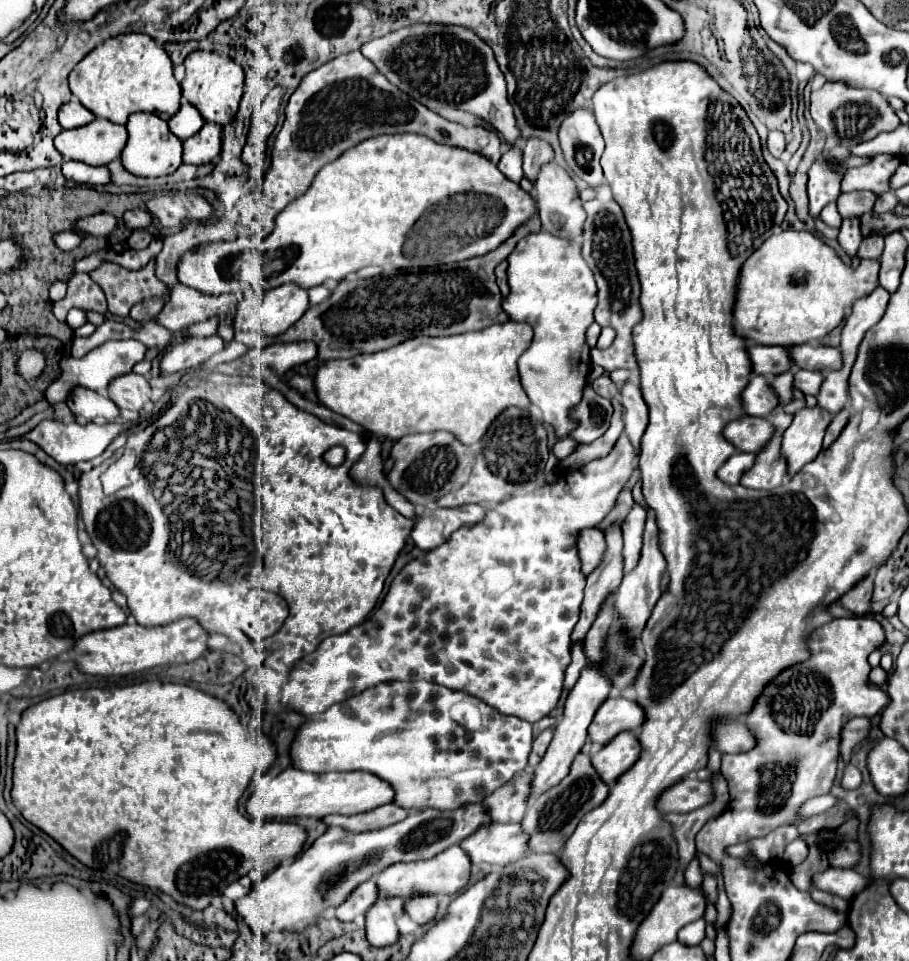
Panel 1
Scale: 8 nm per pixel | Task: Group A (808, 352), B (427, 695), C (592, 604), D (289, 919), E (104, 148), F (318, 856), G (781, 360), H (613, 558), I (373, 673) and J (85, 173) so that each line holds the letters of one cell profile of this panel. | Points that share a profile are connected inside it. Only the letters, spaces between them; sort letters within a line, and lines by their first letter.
A
B
C H
D F
E
G
I
J

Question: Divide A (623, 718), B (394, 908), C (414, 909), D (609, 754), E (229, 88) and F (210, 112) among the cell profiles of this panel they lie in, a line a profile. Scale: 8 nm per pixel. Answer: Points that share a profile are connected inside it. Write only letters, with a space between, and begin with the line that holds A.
A
B
C
D
E F

